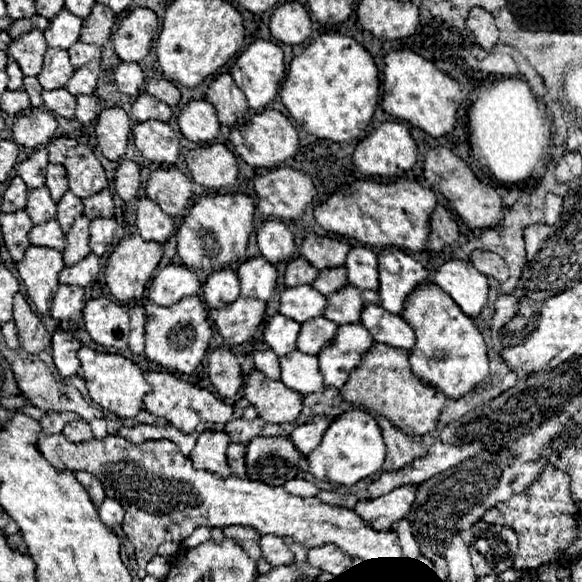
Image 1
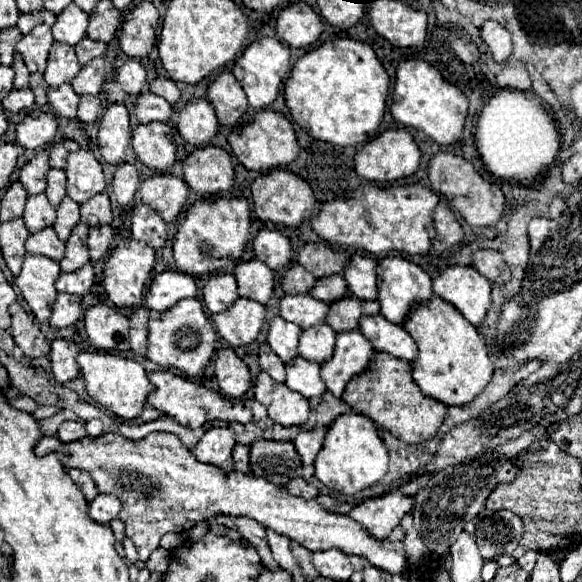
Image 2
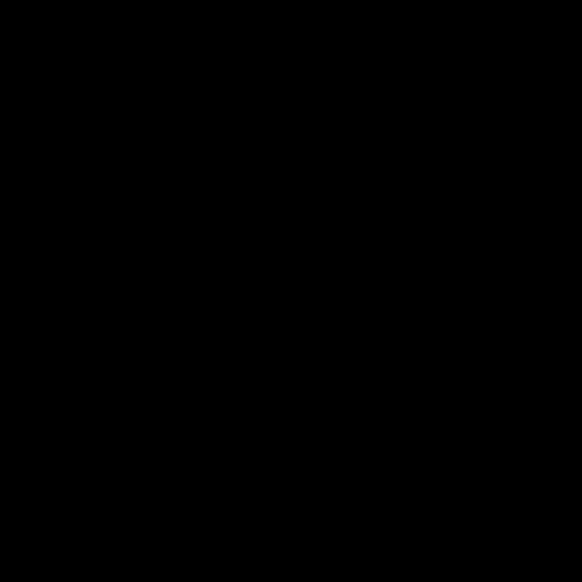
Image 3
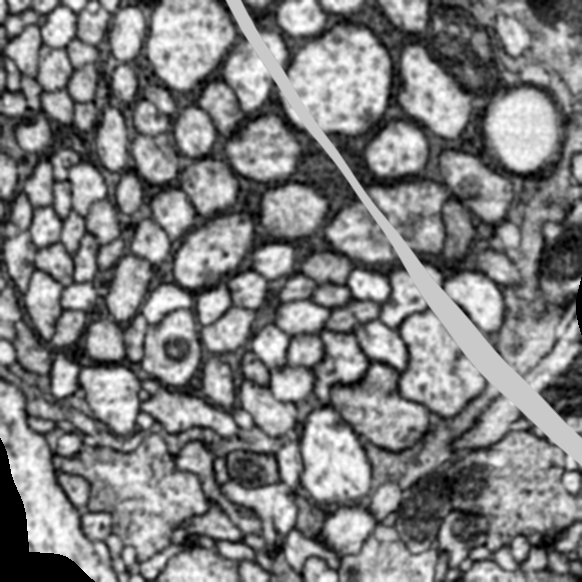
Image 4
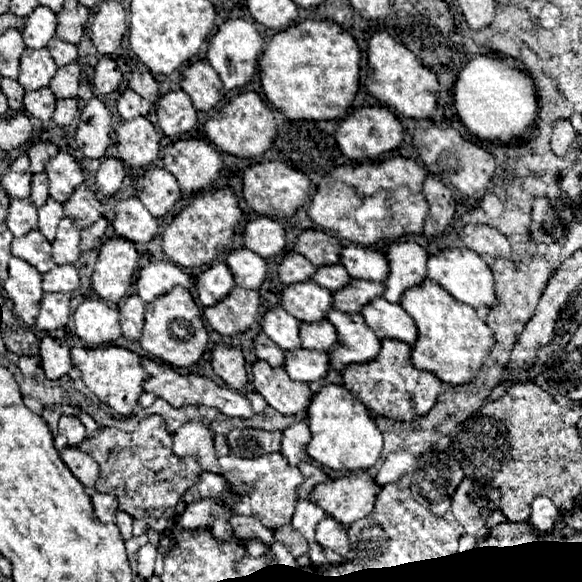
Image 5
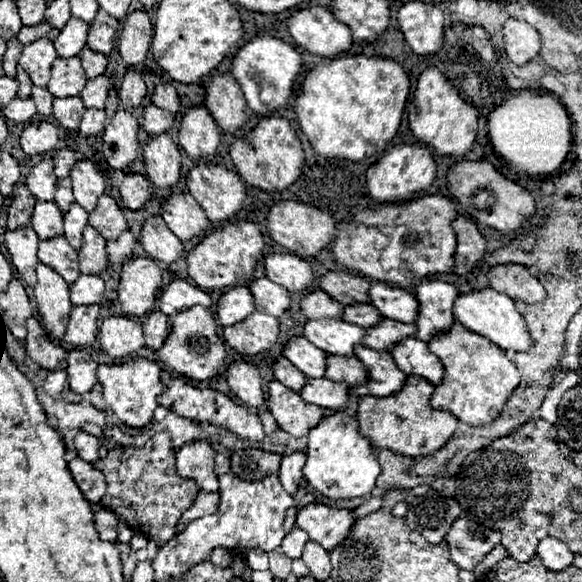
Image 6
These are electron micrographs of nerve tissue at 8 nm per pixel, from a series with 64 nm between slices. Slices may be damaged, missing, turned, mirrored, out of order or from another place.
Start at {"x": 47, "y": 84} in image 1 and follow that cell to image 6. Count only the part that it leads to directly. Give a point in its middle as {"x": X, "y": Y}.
{"x": 68, "y": 79}

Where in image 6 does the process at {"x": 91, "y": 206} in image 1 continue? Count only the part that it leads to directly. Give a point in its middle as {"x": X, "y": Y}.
{"x": 108, "y": 221}

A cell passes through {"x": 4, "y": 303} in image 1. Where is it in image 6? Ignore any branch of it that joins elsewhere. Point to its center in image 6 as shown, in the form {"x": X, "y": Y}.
{"x": 14, "y": 307}

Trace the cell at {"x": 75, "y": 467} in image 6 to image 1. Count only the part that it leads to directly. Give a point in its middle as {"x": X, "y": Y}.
{"x": 96, "y": 491}

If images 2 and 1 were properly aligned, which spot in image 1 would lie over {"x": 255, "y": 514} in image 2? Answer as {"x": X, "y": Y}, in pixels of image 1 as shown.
{"x": 246, "y": 518}

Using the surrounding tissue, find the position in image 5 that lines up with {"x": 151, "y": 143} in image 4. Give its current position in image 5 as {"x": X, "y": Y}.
{"x": 129, "y": 125}

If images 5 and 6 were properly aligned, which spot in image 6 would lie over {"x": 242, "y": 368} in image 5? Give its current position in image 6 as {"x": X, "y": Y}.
{"x": 253, "y": 383}

